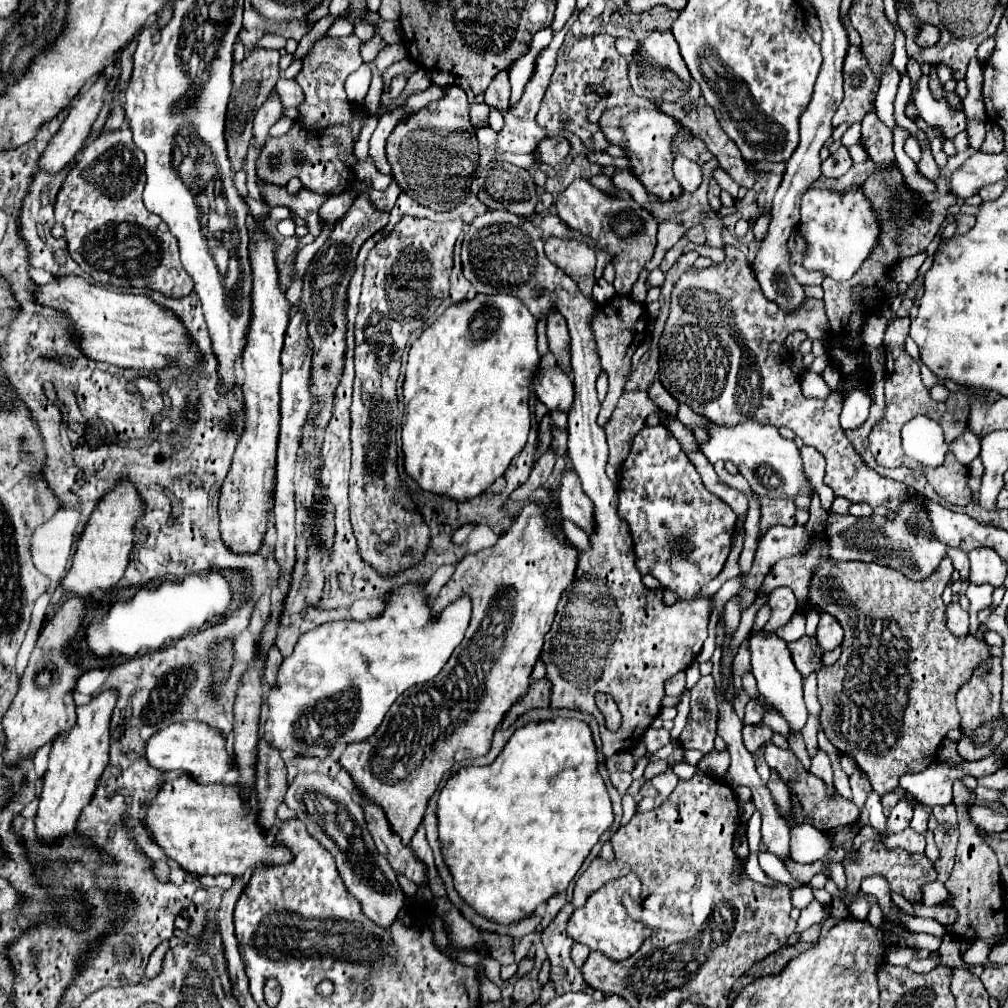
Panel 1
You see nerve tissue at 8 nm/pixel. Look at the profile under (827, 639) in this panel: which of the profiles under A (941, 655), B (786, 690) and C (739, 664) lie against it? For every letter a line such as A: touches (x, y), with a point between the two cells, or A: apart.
A: touches (838, 621)
B: apart
C: apart

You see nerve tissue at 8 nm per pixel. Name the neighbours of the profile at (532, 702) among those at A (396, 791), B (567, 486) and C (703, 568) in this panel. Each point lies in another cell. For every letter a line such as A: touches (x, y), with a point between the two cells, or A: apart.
A: touches (515, 701)
B: apart
C: apart

